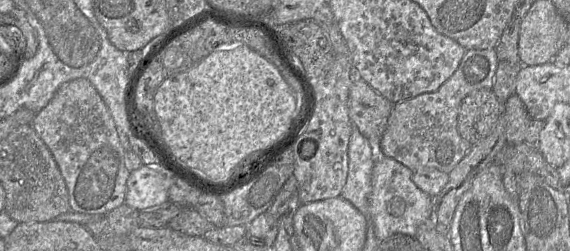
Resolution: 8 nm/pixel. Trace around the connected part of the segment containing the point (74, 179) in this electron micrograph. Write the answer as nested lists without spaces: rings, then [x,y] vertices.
[[[86,78],[63,84],[50,102],[36,113],[32,127],[50,149],[65,180],[72,211],[105,214],[125,203],[130,171],[125,165],[126,150],[121,144],[113,117],[104,100]]]

